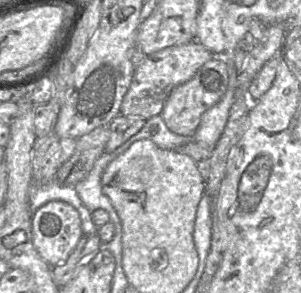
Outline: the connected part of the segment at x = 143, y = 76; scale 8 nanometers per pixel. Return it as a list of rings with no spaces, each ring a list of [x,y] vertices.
[[[197,40],[166,47],[147,55],[134,69],[131,84],[120,107],[120,114],[127,117],[141,117],[145,120],[160,115],[172,90],[189,81],[212,58],[214,54]]]

